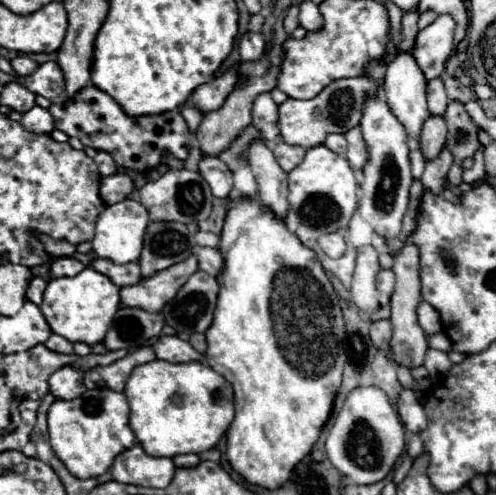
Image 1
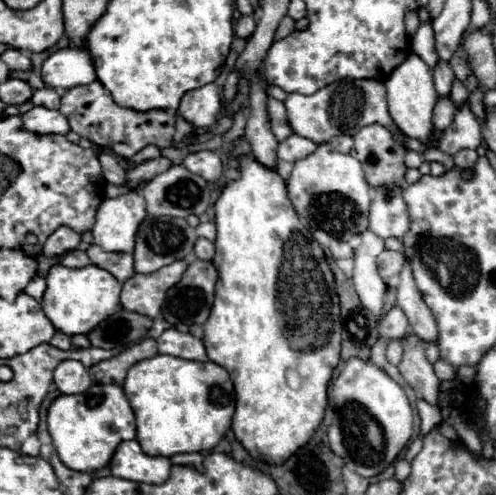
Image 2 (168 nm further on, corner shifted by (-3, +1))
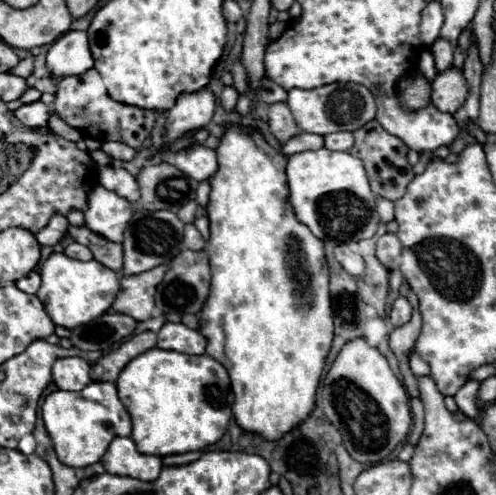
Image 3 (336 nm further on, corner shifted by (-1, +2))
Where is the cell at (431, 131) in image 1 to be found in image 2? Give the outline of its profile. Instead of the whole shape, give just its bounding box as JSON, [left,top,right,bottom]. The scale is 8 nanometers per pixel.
[432,96,456,130]

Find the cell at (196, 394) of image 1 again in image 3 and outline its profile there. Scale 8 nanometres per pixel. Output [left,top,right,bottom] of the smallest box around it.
[116,347,234,455]

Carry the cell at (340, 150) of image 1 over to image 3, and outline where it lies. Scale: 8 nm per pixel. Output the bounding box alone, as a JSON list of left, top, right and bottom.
[324,131,354,151]

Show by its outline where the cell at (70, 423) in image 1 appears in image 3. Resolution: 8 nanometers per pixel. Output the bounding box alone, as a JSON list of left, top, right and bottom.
[42,381,132,469]

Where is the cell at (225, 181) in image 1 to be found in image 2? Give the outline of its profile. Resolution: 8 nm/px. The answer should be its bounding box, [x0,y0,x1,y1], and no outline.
[184,150,222,182]

